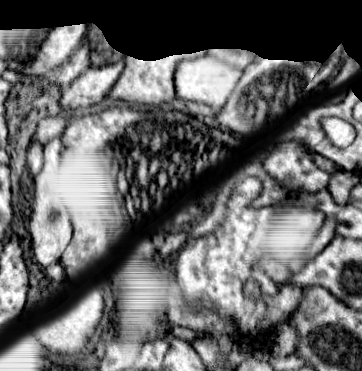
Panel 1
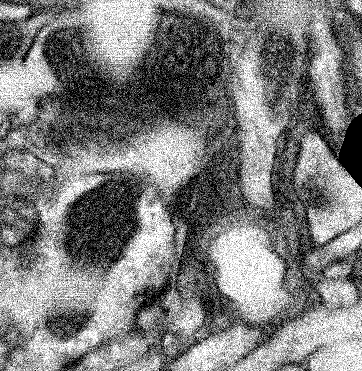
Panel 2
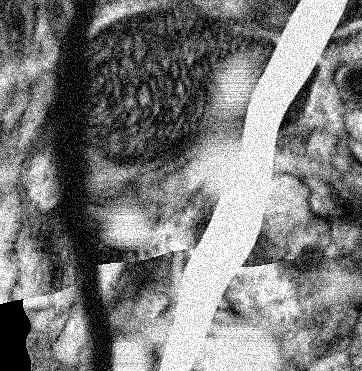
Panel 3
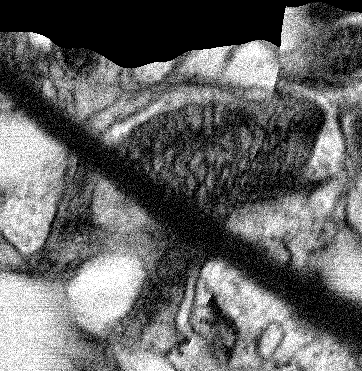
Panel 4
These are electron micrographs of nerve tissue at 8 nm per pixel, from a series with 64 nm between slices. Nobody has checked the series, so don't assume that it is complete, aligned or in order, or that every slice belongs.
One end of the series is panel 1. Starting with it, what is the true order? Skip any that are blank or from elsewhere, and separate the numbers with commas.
1, 3, 4, 2

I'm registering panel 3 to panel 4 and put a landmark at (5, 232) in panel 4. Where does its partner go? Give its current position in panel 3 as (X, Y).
(29, 190)

